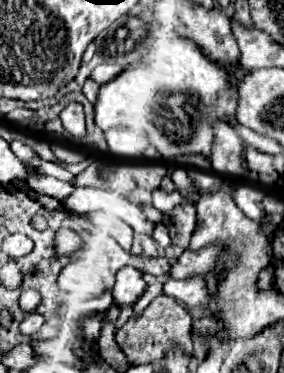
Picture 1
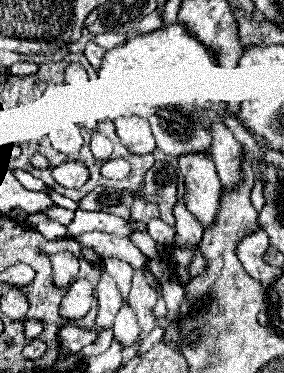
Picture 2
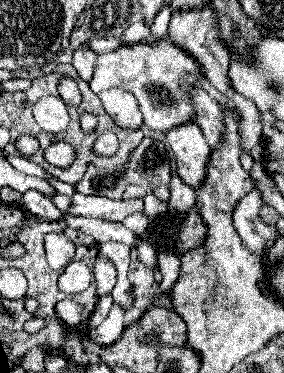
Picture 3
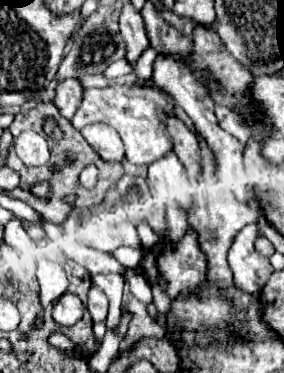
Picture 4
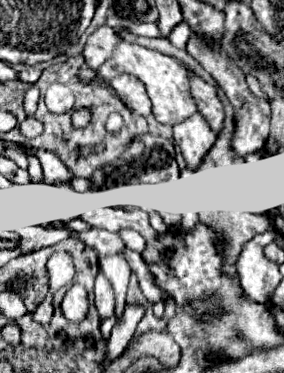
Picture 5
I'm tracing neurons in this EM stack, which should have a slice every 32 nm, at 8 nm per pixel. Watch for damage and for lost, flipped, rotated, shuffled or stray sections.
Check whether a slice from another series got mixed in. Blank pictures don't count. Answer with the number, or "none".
none

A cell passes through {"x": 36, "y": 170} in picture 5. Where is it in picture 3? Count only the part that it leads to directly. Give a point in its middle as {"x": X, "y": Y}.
{"x": 34, "y": 201}

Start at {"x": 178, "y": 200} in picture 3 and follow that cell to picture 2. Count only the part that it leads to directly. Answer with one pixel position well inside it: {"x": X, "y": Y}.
{"x": 188, "y": 231}

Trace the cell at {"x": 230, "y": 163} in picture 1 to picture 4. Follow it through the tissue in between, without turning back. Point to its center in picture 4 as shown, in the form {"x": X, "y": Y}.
{"x": 187, "y": 145}

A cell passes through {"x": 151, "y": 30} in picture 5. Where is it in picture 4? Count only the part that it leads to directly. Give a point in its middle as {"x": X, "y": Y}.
{"x": 116, "y": 71}

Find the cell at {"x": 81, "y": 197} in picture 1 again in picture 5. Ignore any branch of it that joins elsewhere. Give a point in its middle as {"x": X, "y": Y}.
{"x": 189, "y": 267}

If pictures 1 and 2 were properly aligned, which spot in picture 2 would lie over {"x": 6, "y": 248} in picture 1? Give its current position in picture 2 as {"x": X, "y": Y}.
{"x": 9, "y": 277}

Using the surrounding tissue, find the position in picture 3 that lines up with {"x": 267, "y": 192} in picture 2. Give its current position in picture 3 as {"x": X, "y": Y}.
{"x": 256, "y": 152}

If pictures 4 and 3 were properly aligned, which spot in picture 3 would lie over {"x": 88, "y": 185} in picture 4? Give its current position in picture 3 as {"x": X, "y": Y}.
{"x": 107, "y": 148}

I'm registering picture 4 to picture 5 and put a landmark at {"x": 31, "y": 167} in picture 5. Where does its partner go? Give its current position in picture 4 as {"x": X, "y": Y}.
{"x": 8, "y": 220}

